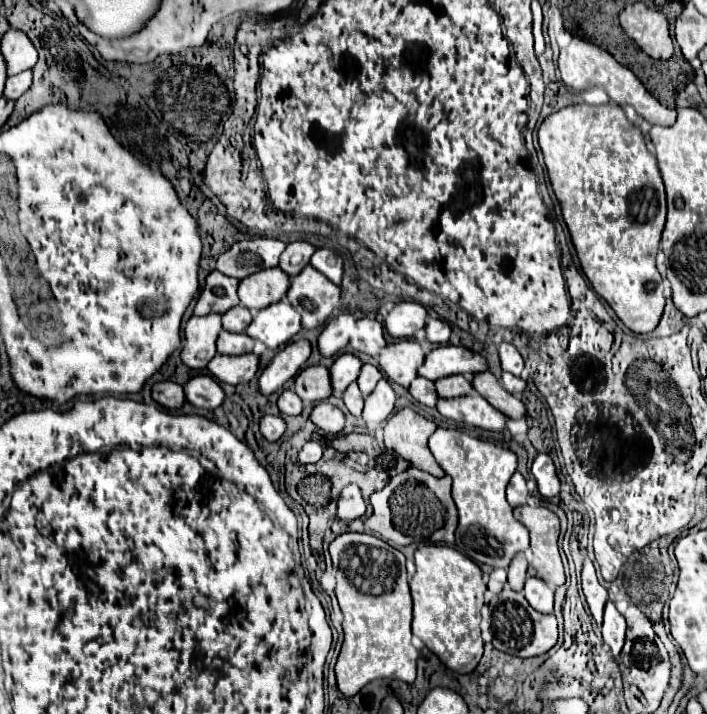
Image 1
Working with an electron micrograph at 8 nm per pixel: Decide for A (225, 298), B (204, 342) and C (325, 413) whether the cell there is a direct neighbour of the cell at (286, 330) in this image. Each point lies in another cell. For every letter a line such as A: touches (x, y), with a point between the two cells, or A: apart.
A: apart
B: apart
C: apart

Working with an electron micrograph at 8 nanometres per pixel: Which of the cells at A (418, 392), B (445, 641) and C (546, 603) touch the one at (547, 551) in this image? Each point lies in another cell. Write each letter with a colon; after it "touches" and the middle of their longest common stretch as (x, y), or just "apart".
A: apart
B: apart
C: touches (546, 583)

